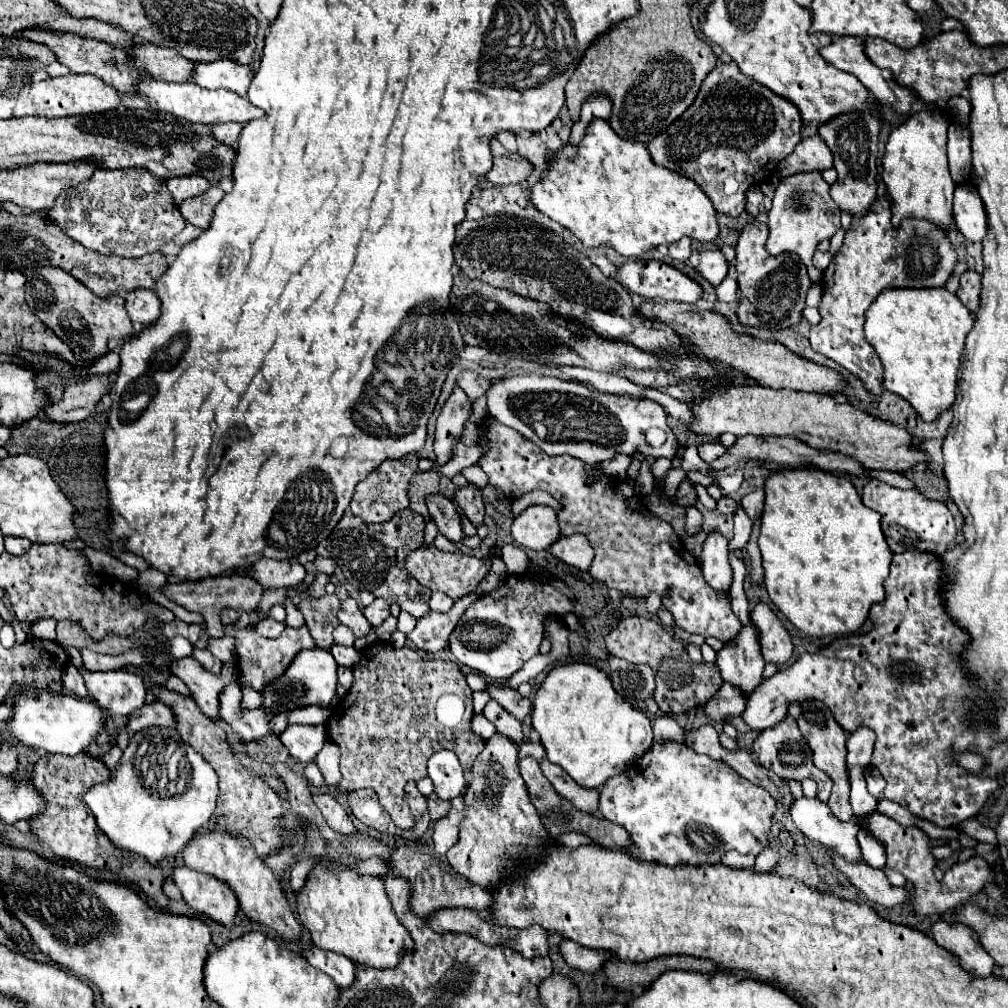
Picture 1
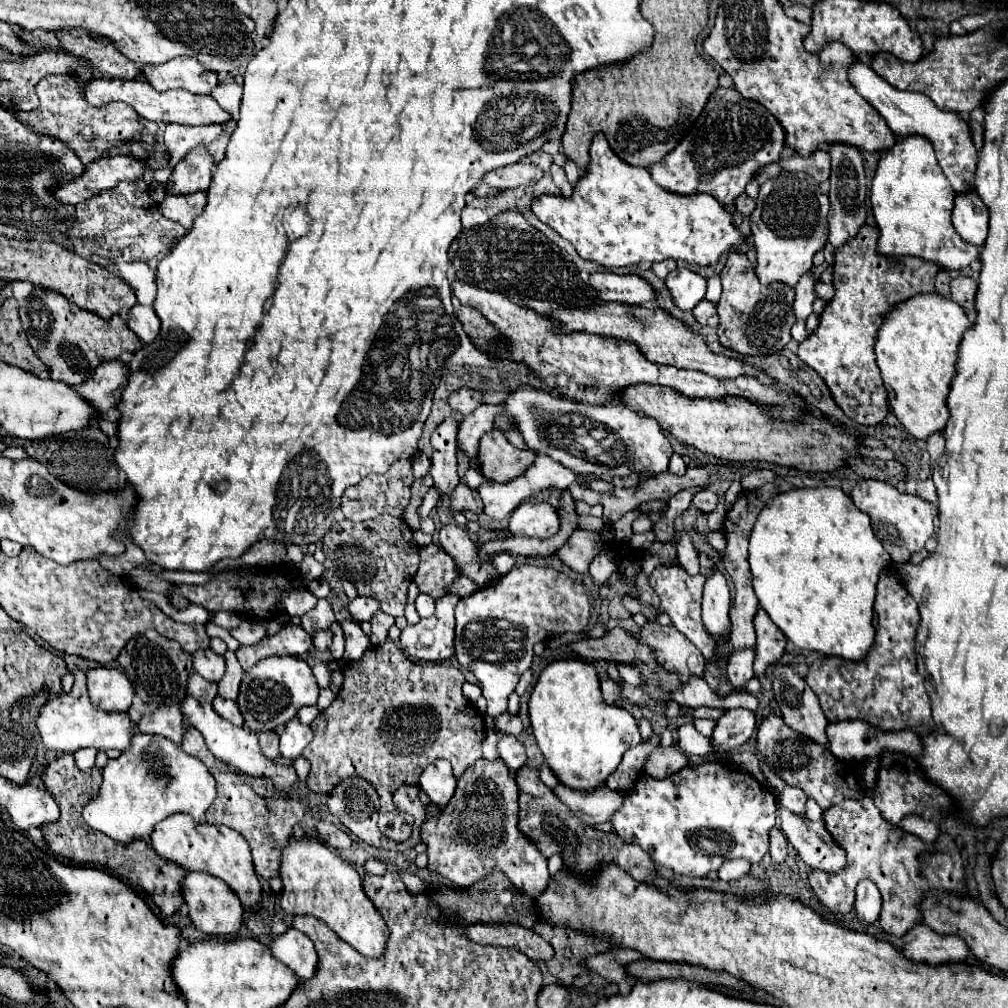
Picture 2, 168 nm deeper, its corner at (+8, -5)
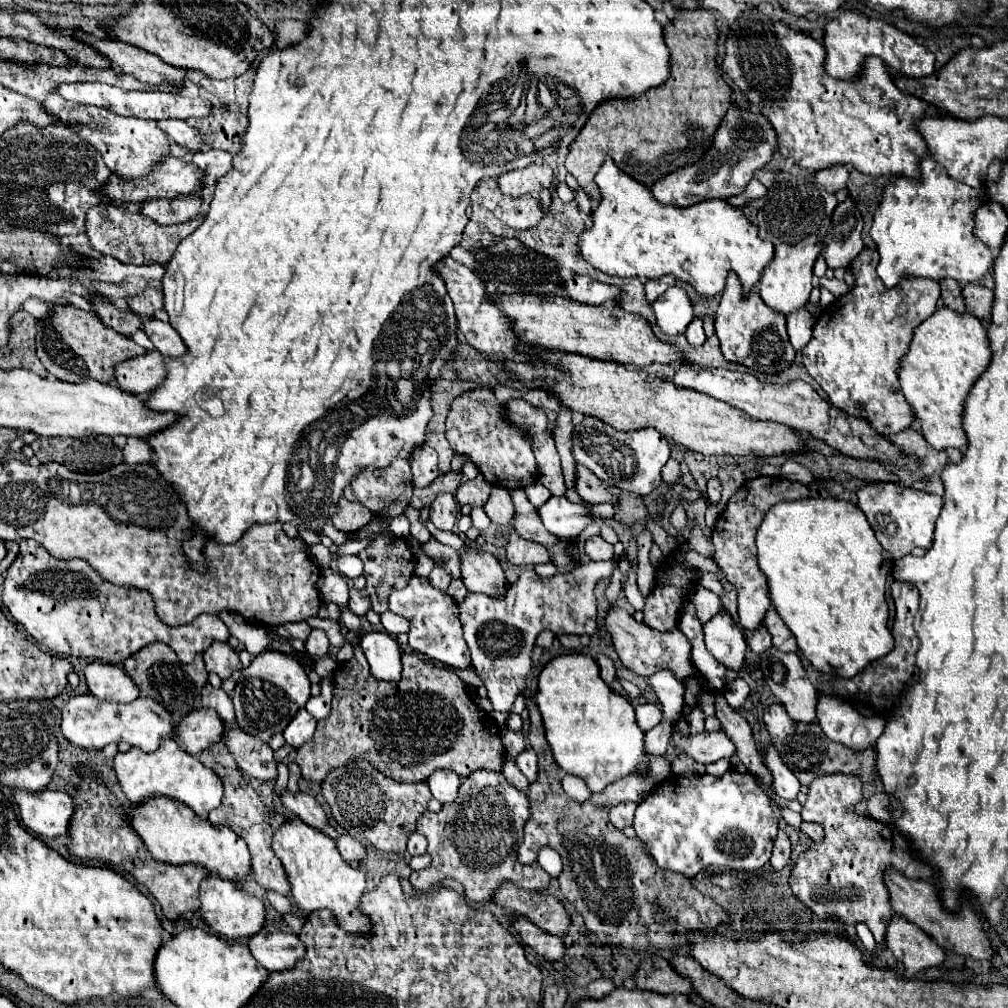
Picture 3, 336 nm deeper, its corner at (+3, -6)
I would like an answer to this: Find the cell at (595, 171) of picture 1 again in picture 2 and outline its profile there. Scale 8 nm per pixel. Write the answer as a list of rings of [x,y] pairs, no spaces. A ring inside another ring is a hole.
[[[596,135],[590,147],[590,167],[588,173],[580,177],[580,181],[574,187],[574,195],[570,199],[564,197],[550,197],[540,195],[532,203],[532,213],[546,225],[550,225],[554,231],[558,231],[566,241],[570,241],[576,249],[576,253],[582,259],[596,261],[602,267],[626,267],[626,265],[638,265],[642,261],[648,263],[660,263],[664,259],[694,263],[700,267],[714,265],[722,253],[736,251],[736,253],[748,253],[750,245],[746,243],[746,237],[736,229],[734,215],[726,211],[712,195],[676,195],[670,191],[664,191],[660,185],[656,185],[646,169],[626,165],[620,161],[604,135]]]

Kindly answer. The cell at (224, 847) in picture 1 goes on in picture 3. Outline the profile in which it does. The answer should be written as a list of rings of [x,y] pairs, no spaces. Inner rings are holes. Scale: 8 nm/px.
[[[149,798],[145,806],[135,806],[127,810],[131,826],[143,838],[147,850],[153,858],[167,864],[201,864],[209,872],[229,880],[241,882],[251,870],[251,854],[245,844],[231,828],[215,826],[207,820],[201,820],[187,806],[173,802],[171,798]]]

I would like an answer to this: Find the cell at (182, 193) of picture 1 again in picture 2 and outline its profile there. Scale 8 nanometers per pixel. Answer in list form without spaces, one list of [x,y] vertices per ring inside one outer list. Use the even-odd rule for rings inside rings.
[[[206,147],[192,149],[172,171],[168,179],[168,195],[178,195],[178,193],[196,193],[196,191],[206,191],[210,181],[212,181],[212,167],[214,167],[214,157],[208,153]]]

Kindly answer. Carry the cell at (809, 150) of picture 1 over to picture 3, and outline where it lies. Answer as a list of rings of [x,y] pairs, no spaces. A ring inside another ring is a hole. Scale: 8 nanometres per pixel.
[[[837,164],[837,166],[829,166],[829,168],[823,168],[823,170],[817,170],[815,178],[825,190],[829,190],[833,194],[833,192],[845,188],[849,172],[847,172],[847,168],[843,164]]]

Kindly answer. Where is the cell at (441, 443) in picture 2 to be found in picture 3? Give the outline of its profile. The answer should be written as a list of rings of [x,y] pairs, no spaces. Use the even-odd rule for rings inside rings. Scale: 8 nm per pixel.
[[[439,494],[431,504],[431,522],[439,530],[453,530],[459,518],[459,508],[453,494]]]

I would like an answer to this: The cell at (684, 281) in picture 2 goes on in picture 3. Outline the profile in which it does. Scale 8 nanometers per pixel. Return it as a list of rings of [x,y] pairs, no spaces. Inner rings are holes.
[[[679,284],[671,286],[663,296],[653,302],[653,310],[657,316],[657,324],[665,334],[685,332],[689,322],[693,320],[693,304],[687,290]]]

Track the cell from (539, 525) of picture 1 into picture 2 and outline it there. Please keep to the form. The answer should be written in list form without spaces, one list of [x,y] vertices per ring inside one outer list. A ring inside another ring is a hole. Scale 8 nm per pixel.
[[[522,503],[510,517],[508,529],[512,535],[526,535],[526,537],[552,537],[560,529],[556,507],[550,503]]]

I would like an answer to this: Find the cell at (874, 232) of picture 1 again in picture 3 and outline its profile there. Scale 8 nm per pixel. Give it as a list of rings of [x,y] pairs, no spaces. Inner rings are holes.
[[[863,248],[849,264],[855,286],[849,294],[837,298],[831,310],[825,310],[825,316],[817,318],[813,338],[801,354],[803,366],[837,408],[867,420],[875,432],[887,436],[905,430],[913,422],[913,412],[899,390],[897,362],[905,356],[915,326],[937,310],[939,282],[907,276],[897,286],[887,288],[875,272],[877,262],[879,252]]]

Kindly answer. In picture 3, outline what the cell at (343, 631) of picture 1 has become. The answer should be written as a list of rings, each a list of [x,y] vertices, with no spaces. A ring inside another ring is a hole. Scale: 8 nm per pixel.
[[[319,628],[311,630],[311,634],[309,634],[307,642],[305,642],[305,648],[307,648],[307,652],[309,652],[313,658],[323,658],[323,656],[327,656],[329,646],[331,646],[331,644],[329,644],[327,632],[325,632],[325,630],[319,630]]]

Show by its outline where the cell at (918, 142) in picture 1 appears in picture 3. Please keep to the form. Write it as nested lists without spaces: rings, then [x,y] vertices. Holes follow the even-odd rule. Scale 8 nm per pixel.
[[[921,156],[919,160],[919,170],[921,178],[907,178],[901,176],[899,180],[889,182],[883,188],[883,200],[879,202],[871,226],[871,236],[877,244],[879,250],[879,266],[877,274],[883,280],[885,286],[895,286],[905,274],[913,276],[925,276],[933,280],[943,280],[943,278],[955,278],[961,284],[969,282],[979,282],[985,272],[991,270],[993,258],[989,248],[973,236],[973,210],[981,204],[985,204],[987,196],[985,192],[977,192],[953,178],[945,170],[937,166],[937,162],[931,156]]]

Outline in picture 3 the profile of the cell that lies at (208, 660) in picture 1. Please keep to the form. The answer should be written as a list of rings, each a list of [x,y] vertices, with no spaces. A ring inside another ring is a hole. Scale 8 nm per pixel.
[[[213,642],[205,654],[205,666],[207,666],[207,672],[213,672],[217,674],[219,678],[231,678],[233,672],[237,672],[237,666],[239,666],[239,656],[235,650],[231,650],[225,642]]]

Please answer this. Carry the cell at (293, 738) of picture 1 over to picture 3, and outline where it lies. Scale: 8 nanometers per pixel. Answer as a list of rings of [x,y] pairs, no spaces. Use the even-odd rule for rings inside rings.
[[[301,710],[293,718],[293,722],[285,728],[283,736],[285,736],[285,740],[287,740],[289,746],[299,748],[299,746],[303,746],[303,744],[307,744],[307,742],[313,740],[315,726],[317,726],[317,720],[307,710]]]

